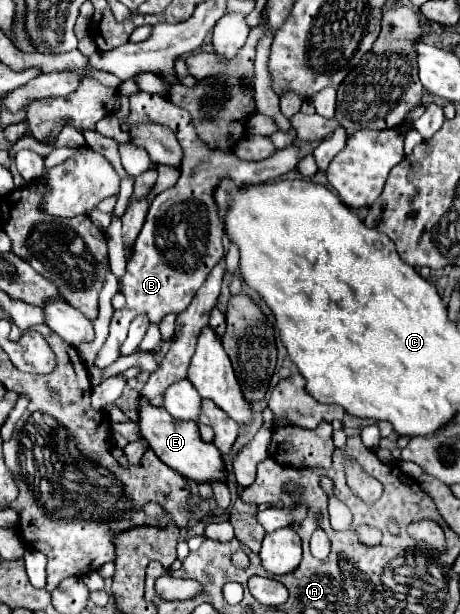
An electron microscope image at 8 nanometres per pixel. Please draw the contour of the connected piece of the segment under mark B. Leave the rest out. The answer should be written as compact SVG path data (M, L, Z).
M146 92L130 96L130 116L124 122L126 124L152 122L170 128L184 150L184 160L180 168L182 176L176 182L176 186L160 192L150 204L142 232L138 234L132 248L132 256L128 258L126 274L120 278L120 292L126 298L126 306L122 310L116 310L112 316L110 336L94 360L96 368L106 368L118 358L118 350L126 340L126 332L134 316L146 314L150 322L160 324L160 320L166 314L184 312L190 300L194 298L196 290L204 284L214 264L224 258L224 248L222 248L224 228L214 200L214 192L220 180L230 178L238 188L276 180L282 174L296 168L300 154L300 148L288 146L284 150L276 150L266 160L246 162L240 160L236 154L226 154L220 150L214 152L206 148L202 140L198 140L198 134L186 110L170 104L162 96L152 96Z

